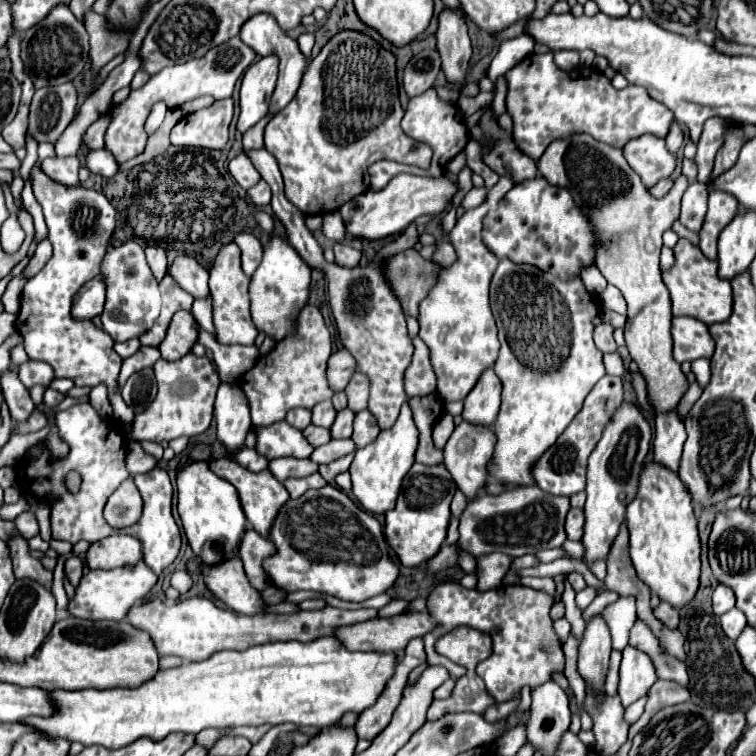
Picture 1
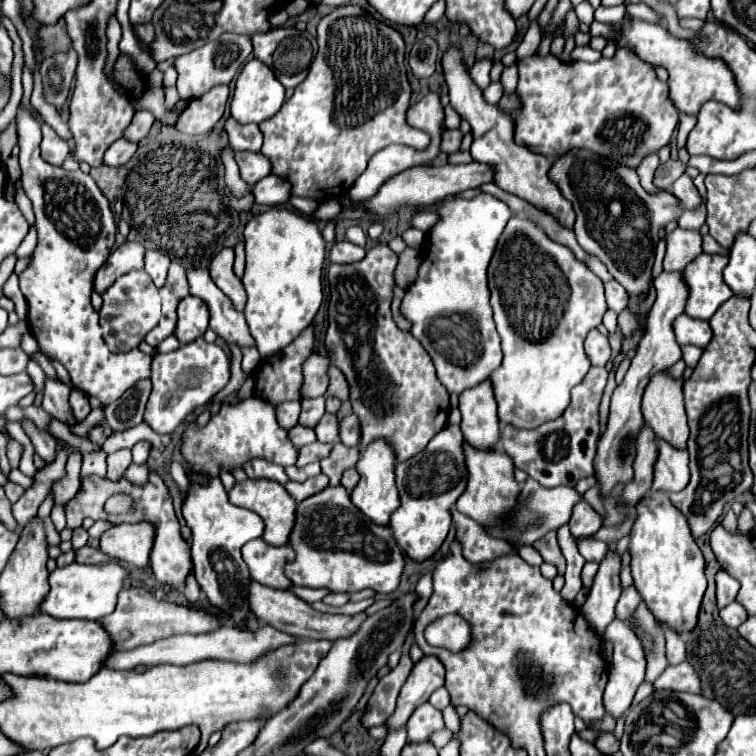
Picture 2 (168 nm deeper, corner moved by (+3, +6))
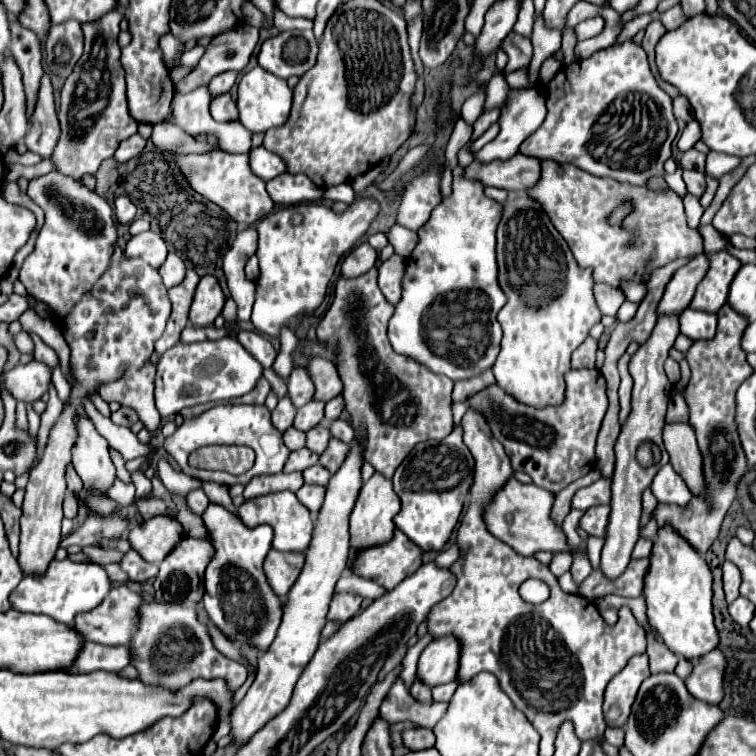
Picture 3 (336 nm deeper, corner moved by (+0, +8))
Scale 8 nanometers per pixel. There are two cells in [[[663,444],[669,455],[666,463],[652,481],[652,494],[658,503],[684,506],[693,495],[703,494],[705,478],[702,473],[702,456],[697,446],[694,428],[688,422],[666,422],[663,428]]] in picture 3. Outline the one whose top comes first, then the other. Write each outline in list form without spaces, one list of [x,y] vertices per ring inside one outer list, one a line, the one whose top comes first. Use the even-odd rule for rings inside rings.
[[[666,422],[663,444],[669,455],[669,463],[685,480],[692,495],[703,494],[705,478],[702,473],[702,456],[692,425],[688,422]]]
[[[666,463],[652,481],[650,486],[652,494],[656,496],[658,503],[678,504],[684,506],[690,502],[692,492],[682,476],[675,472],[670,463]]]

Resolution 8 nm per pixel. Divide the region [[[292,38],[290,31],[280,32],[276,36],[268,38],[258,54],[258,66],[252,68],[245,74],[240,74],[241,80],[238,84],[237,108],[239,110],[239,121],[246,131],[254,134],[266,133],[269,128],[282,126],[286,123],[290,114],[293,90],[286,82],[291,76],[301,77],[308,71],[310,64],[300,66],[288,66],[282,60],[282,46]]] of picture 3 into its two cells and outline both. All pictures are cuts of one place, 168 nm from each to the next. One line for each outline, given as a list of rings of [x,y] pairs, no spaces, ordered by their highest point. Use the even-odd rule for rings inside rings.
[[[290,31],[280,32],[276,36],[268,38],[258,54],[258,65],[264,70],[271,72],[274,76],[287,80],[291,76],[301,77],[308,71],[310,64],[300,64],[300,66],[288,66],[282,60],[282,46],[292,38]]]
[[[259,65],[245,74],[240,74],[240,77],[236,103],[239,110],[239,121],[243,128],[250,133],[262,134],[266,133],[269,128],[286,123],[293,99],[293,90],[289,88],[287,80],[274,76]]]

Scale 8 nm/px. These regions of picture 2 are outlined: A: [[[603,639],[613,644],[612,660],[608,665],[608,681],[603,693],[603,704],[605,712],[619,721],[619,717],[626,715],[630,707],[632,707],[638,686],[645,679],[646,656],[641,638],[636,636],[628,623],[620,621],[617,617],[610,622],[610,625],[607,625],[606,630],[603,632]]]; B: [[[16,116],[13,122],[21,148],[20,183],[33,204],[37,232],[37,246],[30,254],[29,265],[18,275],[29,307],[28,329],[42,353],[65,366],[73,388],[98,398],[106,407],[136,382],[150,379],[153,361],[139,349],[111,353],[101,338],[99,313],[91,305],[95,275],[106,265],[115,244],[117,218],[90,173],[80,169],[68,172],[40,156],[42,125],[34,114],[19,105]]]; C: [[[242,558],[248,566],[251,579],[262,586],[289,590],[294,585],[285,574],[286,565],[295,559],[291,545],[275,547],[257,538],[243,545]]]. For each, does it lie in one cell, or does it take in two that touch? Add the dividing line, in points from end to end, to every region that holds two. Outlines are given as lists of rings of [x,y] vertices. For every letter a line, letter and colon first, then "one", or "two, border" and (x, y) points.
A: one
B: one
C: one

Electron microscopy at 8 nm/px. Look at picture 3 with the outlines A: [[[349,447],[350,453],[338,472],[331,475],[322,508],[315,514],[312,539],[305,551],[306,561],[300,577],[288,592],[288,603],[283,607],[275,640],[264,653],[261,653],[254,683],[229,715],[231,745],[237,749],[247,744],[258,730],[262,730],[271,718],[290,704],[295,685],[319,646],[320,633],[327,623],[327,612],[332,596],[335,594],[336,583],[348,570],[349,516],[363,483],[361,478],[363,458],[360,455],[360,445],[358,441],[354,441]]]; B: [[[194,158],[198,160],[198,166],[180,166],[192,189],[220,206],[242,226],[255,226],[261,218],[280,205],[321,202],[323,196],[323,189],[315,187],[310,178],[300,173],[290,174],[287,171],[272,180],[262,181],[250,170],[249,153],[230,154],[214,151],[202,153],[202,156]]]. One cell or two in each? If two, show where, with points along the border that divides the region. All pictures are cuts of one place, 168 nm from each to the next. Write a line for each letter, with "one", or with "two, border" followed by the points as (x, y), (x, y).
A: one
B: two, border (265, 181), (265, 190), (269, 198), (277, 206)

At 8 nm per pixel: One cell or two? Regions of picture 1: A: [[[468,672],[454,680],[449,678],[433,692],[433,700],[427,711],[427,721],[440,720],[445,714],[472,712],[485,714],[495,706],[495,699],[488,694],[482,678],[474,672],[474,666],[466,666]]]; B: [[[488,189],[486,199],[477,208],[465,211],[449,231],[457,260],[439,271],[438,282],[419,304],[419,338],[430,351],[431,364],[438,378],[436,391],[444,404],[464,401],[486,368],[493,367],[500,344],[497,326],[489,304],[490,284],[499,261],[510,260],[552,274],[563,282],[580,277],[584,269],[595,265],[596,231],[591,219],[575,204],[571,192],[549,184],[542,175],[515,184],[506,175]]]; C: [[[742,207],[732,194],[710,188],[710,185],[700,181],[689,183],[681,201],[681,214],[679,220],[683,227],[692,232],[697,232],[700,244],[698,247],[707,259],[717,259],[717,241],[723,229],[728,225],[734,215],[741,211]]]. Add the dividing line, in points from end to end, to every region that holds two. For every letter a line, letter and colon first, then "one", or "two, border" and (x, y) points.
A: two, border (456, 680), (448, 697), (433, 699)
B: two, border (515, 184), (482, 220), (481, 242), (499, 260)
C: two, border (710, 188), (708, 191), (706, 213), (697, 233)

